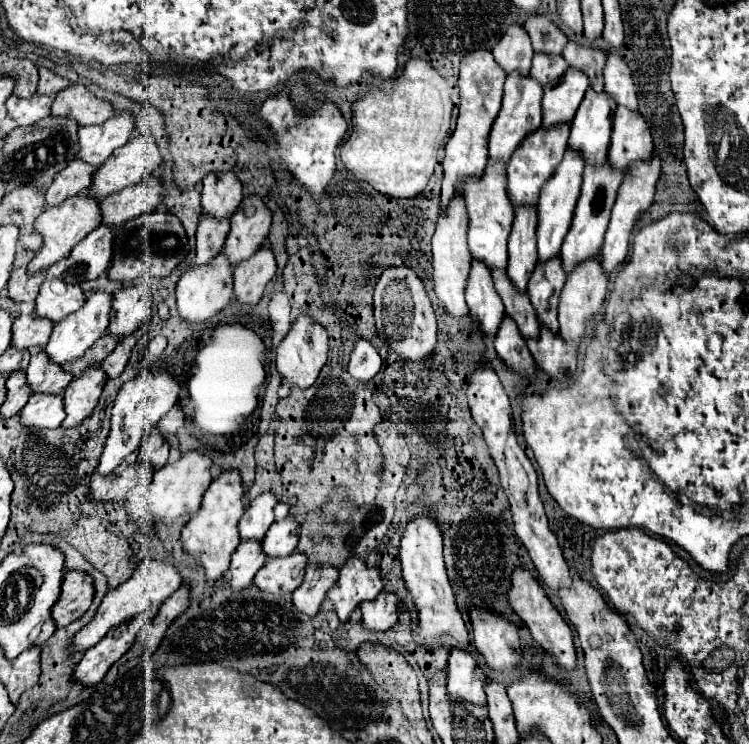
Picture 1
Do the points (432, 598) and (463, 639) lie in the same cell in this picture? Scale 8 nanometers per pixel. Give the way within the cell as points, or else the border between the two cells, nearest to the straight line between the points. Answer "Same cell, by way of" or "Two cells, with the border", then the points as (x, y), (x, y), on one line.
Same cell, by way of (453, 617)

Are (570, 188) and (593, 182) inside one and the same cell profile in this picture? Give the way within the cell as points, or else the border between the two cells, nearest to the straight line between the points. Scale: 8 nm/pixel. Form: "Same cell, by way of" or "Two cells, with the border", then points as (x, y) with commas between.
Two cells, with the border (559, 256), (564, 239), (572, 224), (578, 199), (580, 198), (585, 166)

